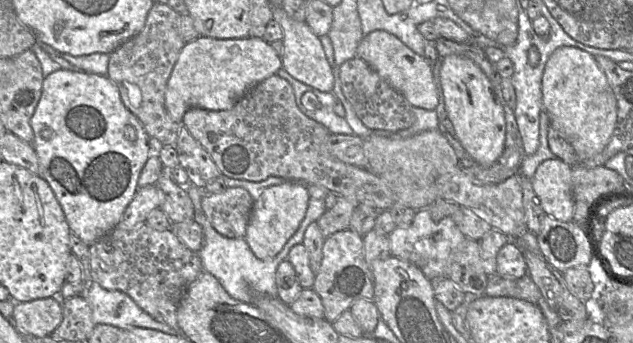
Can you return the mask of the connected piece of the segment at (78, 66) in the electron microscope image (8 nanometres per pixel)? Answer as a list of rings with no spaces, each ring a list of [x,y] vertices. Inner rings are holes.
[[[36,42],[51,58],[56,61],[61,69],[74,72],[90,73],[106,76],[109,62],[109,54],[94,53],[87,56],[71,56],[61,53],[51,46]]]

